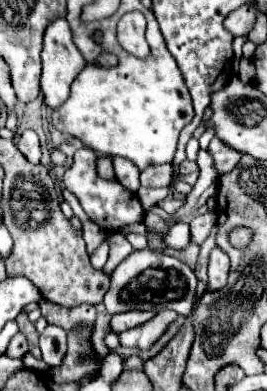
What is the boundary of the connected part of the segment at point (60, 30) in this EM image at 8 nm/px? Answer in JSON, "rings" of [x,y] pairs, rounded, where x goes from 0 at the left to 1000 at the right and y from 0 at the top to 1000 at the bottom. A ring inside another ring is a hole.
{"rings":[[[210,46],[180,61],[172,82],[165,82],[165,128],[157,128],[157,199],[150,199],[150,220],[172,251],[172,266],[187,276],[210,276],[217,266],[232,266],[262,235],[262,215],[270,205],[300,189],[300,179],[322,169],[315,143],[292,133],[285,113],[270,107],[270,82],[262,82],[262,61],[247,46]]]}

